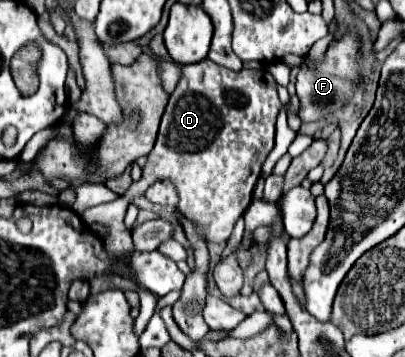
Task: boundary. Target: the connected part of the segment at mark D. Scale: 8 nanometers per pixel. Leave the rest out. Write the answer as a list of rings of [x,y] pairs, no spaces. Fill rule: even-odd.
[[[210,59],[184,65],[182,79],[164,111],[156,145],[142,169],[142,179],[133,182],[123,196],[110,203],[88,207],[80,215],[86,225],[104,223],[108,227],[108,237],[104,239],[108,257],[114,261],[116,273],[138,287],[140,315],[134,323],[136,335],[148,325],[156,307],[156,297],[136,281],[126,261],[134,251],[132,237],[124,227],[126,207],[156,179],[172,179],[180,195],[178,211],[198,223],[208,243],[228,241],[234,223],[252,203],[252,189],[262,173],[262,163],[274,147],[274,125],[280,109],[282,103],[278,99],[276,81],[264,69],[230,71]]]

